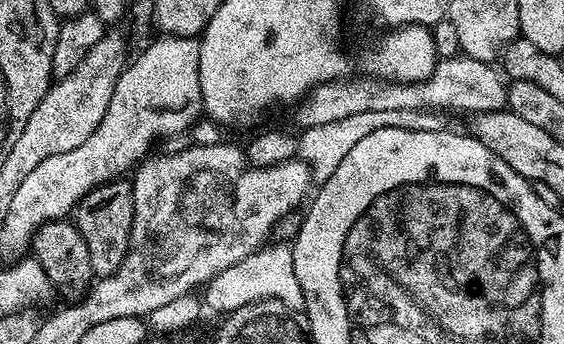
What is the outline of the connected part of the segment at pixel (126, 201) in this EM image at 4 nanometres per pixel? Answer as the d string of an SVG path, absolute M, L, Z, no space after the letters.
M124 178L104 183L90 191L75 208L75 226L87 241L87 253L91 253L91 269L94 276L114 275L123 265L123 257L129 252L131 225L135 217L133 184Z

